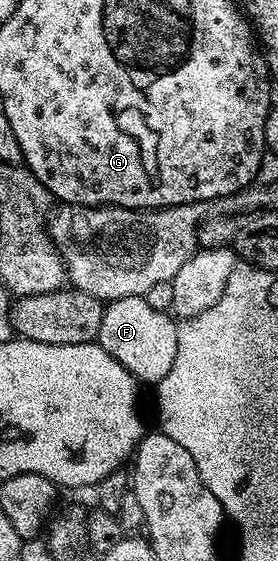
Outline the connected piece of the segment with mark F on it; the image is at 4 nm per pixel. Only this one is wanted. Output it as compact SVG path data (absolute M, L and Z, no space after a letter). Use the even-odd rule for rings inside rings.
M143 296L118 298L104 304L102 324L98 326L95 343L100 344L106 354L122 362L122 366L130 370L130 374L135 376L141 385L155 386L162 378L166 378L166 374L170 374L170 366L174 366L174 354L178 354L178 324L168 312L154 310L154 306L150 306L150 302L146 302Z

